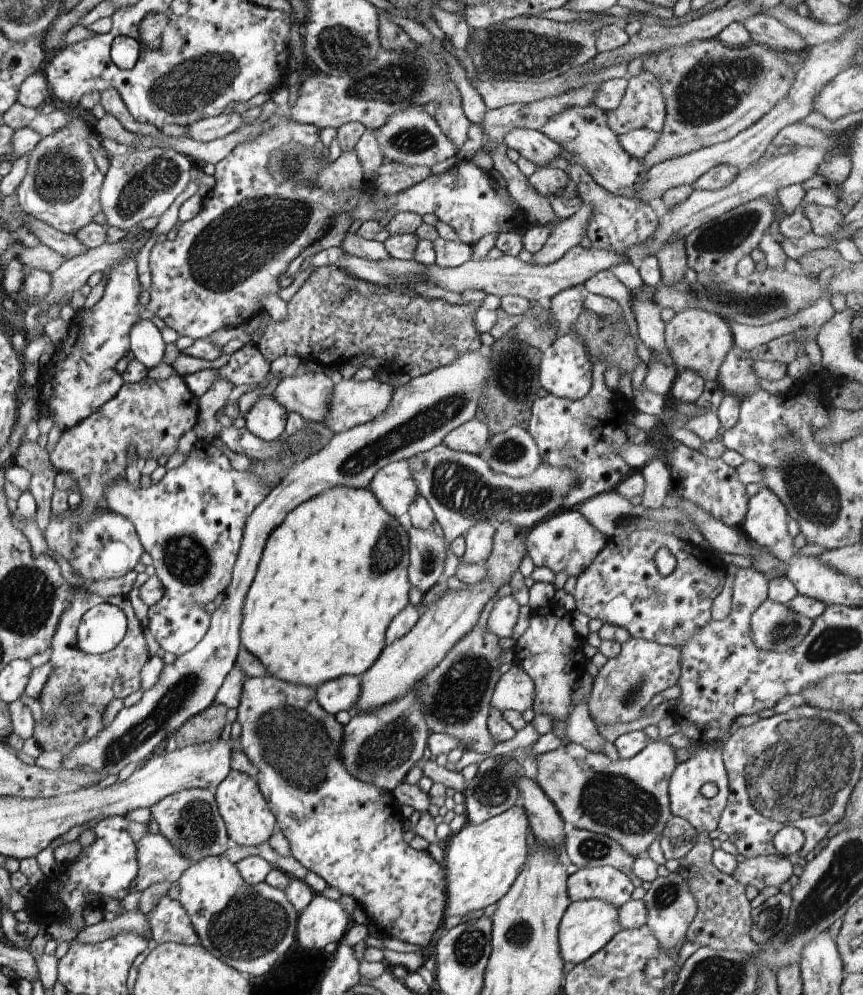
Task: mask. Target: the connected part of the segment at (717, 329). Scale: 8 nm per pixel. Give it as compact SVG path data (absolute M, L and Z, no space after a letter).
M688 309L665 324L665 340L676 369L698 372L704 381L717 379L718 370L733 348L733 335L729 322L705 310Z

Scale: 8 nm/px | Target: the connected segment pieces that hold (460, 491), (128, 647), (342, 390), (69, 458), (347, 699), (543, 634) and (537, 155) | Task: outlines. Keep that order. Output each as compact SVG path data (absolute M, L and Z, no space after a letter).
M443 443L412 456L408 462L419 494L422 494L422 497L430 504L435 521L440 524L444 531L444 538L450 543L464 533L468 533L468 530L474 526L474 522L478 522L478 520L489 519L492 526L495 527L498 526L498 523L510 522L514 526L530 530L543 519L562 511L565 508L564 498L568 498L570 490L574 490L574 486L578 486L578 482L581 481L581 476L577 471L548 466L546 462L540 462L540 466L529 476L513 478L504 473L493 472L492 468L489 468L488 464L480 458L480 455L454 451L448 446L444 446Z
M84 588L77 589L79 592L74 595L72 604L66 608L50 646L52 673L40 692L42 720L35 722L33 733L42 752L56 750L64 758L72 754L72 750L78 744L98 736L98 732L104 728L104 712L114 700L122 701L141 690L140 672L142 666L150 661L143 628L127 596L110 596L104 600L108 604L118 606L126 614L127 632L120 644L105 654L82 652L77 642L77 631L82 616L90 608L88 604L90 591Z
M355 378L342 380L332 388L332 398L330 398L330 412L324 416L324 424L334 434L340 434L356 426L374 420L378 414L386 411L393 396L393 386L388 383L370 379L360 381Z
M172 374L166 380L154 380L154 378L147 376L141 382L123 384L118 394L100 406L94 414L90 414L89 418L64 430L49 455L53 467L60 472L66 472L74 479L71 491L80 493L82 497L82 502L76 511L78 522L90 520L90 516L94 516L94 512L99 507L105 507L103 501L106 484L114 482L116 478L125 478L126 466L128 466L126 452L130 449L130 444L138 450L138 456L144 461L151 458L158 461L158 458L162 456L170 457L177 451L178 440L188 430L194 429L198 421L198 408L199 398L192 394L183 378L178 374Z
M342 676L328 680L326 684L318 686L315 690L318 704L334 716L340 711L352 714L352 710L356 710L354 706L362 690L361 682L359 676Z
M555 599L541 608L533 610L530 626L516 640L515 650L524 654L517 664L530 676L534 686L534 715L546 714L552 718L552 730L555 736L565 740L566 720L574 710L572 694L574 684L587 671L587 660L583 652L583 641L572 627L572 611L566 611Z
M514 128L506 134L504 143L509 149L516 150L524 160L536 164L536 168L550 166L552 159L561 156L561 147L540 131Z

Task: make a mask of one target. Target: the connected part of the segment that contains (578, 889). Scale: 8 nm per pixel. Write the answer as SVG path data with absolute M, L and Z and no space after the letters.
M607 865L582 868L575 874L569 876L567 884L568 897L571 902L596 899L602 902L610 902L610 904L616 906L616 908L620 908L624 906L626 902L629 902L635 890L634 884L632 884L628 875Z

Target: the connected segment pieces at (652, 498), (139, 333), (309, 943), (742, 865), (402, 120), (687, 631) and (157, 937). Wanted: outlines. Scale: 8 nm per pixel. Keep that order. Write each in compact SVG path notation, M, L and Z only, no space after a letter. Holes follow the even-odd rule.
M655 456L644 467L640 468L640 472L646 484L642 506L648 510L656 510L656 508L662 507L664 496L667 494L666 489L672 487L670 467L665 460Z
M138 320L130 332L130 349L135 360L141 362L149 370L162 363L166 343L161 330L149 320Z
M315 893L310 904L299 914L295 937L303 949L322 951L330 943L340 943L352 924L352 917L338 900L330 900L321 893Z
M763 855L737 862L736 869L730 876L745 888L754 886L761 892L766 887L780 888L793 876L793 868L791 858Z
M408 106L404 110L394 112L384 126L376 129L376 138L384 152L384 157L404 166L426 166L431 169L436 164L458 154L454 142L442 132L436 120L422 107L417 106Z
M636 530L631 534L610 537L594 562L578 576L574 599L575 611L590 619L600 619L602 623L626 628L631 637L658 642L662 645L682 648L696 630L711 622L711 608L714 599L722 592L727 575L727 564L710 548L695 546L674 534L660 530ZM662 547L668 548L678 562L668 577L662 577L655 564L655 556Z
M164 894L145 916L152 928L154 945L166 942L199 945L198 934L192 927L186 910L178 900L172 900L167 894Z

